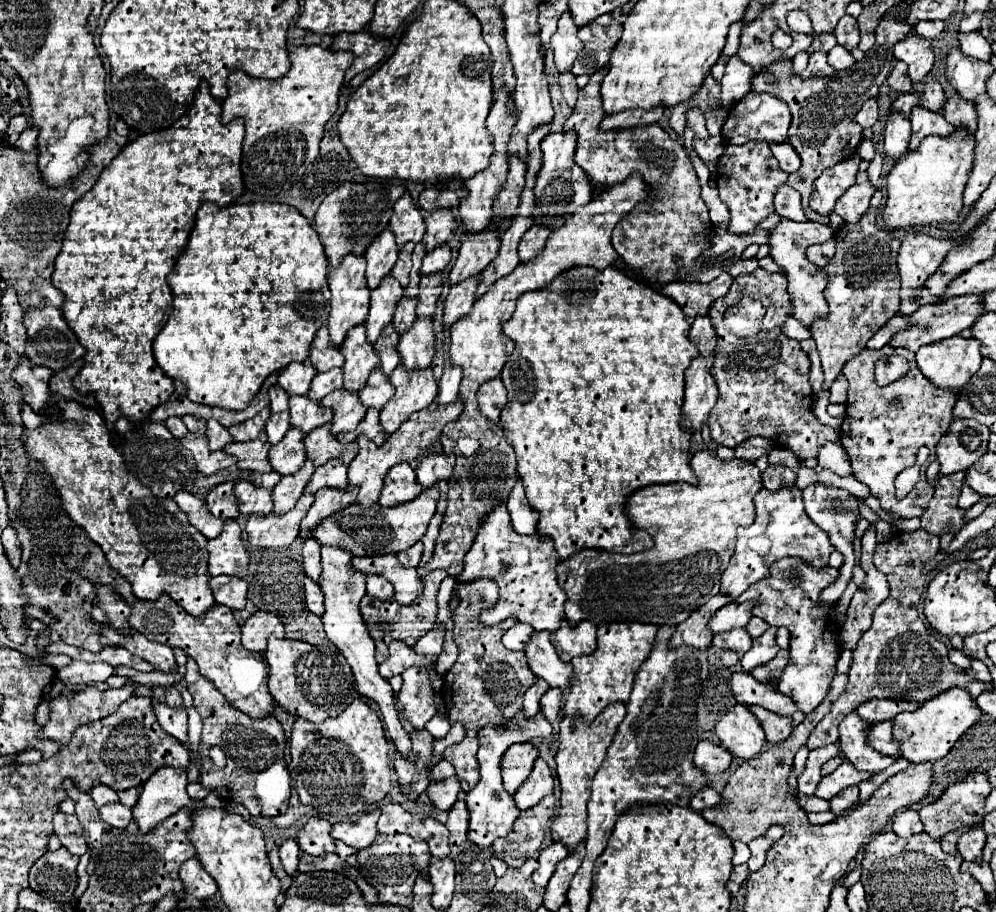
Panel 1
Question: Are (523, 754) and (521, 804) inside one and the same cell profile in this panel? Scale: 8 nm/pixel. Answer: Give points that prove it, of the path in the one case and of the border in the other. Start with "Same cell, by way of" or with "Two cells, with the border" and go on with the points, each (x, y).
Two cells, with the border (513, 797), (532, 773), (534, 764), (539, 757)

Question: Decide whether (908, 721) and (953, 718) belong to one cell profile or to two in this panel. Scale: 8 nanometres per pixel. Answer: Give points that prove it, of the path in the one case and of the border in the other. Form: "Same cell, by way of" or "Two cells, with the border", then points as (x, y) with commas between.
Same cell, by way of (931, 719)

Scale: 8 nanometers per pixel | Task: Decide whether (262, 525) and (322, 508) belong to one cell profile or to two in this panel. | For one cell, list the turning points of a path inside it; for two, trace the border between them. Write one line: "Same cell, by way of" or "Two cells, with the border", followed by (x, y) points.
Two cells, with the border (299, 538), (302, 520), (304, 519), (304, 516), (306, 516), (306, 514), (308, 513), (310, 506), (312, 506), (313, 504), (313, 495)

